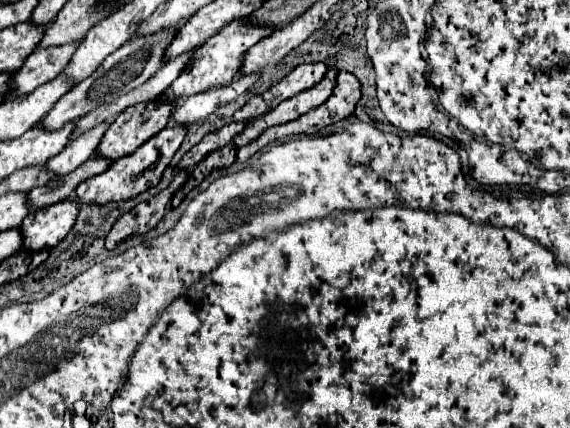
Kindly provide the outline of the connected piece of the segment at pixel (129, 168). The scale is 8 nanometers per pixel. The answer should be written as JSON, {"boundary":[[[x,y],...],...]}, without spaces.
{"boundary":[[[176,125],[164,127],[158,135],[154,135],[144,145],[140,145],[132,155],[126,155],[126,157],[114,161],[104,173],[84,181],[76,189],[74,199],[78,203],[84,203],[84,205],[94,205],[94,203],[96,205],[106,205],[110,201],[128,201],[128,199],[140,195],[142,191],[154,187],[160,181],[160,177],[162,177],[164,169],[168,167],[170,159],[174,157],[174,153],[178,151],[184,135],[186,135],[186,129],[176,129]]]}

